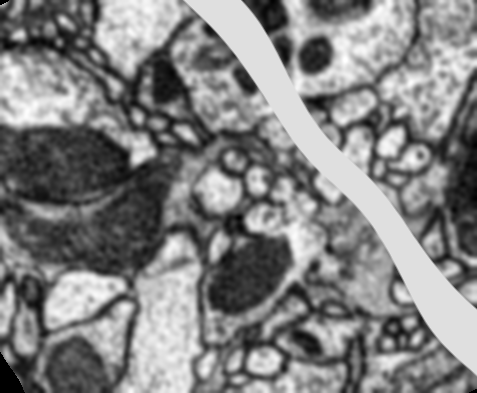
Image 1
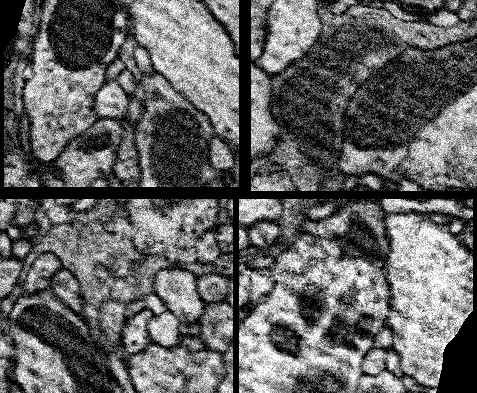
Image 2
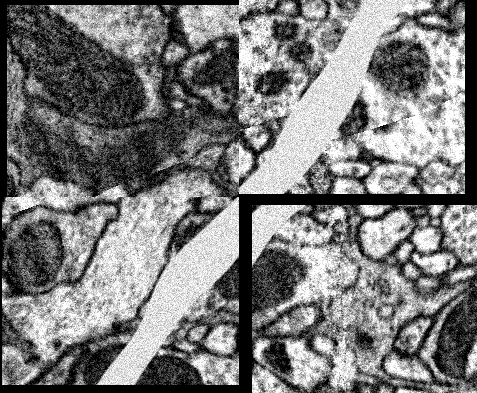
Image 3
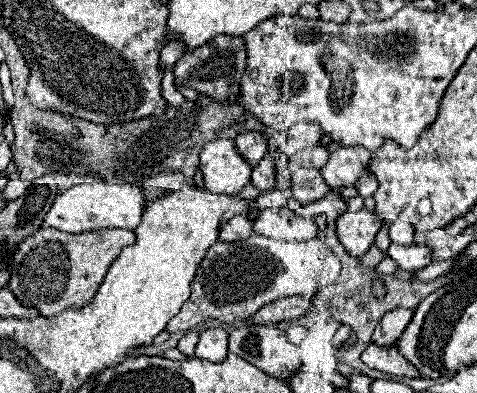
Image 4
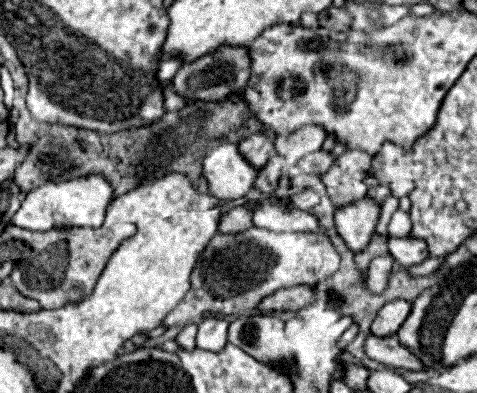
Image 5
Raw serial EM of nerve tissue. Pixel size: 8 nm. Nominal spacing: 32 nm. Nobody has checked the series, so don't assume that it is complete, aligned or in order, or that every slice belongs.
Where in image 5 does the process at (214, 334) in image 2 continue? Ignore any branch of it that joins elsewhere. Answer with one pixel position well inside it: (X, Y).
(352, 168)

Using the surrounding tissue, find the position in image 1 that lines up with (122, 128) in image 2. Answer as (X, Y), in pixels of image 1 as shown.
(272, 331)

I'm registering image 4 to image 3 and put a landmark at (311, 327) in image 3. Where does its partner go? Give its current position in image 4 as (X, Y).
(289, 320)

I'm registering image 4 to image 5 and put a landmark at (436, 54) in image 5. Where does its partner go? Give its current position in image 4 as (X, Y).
(435, 46)

